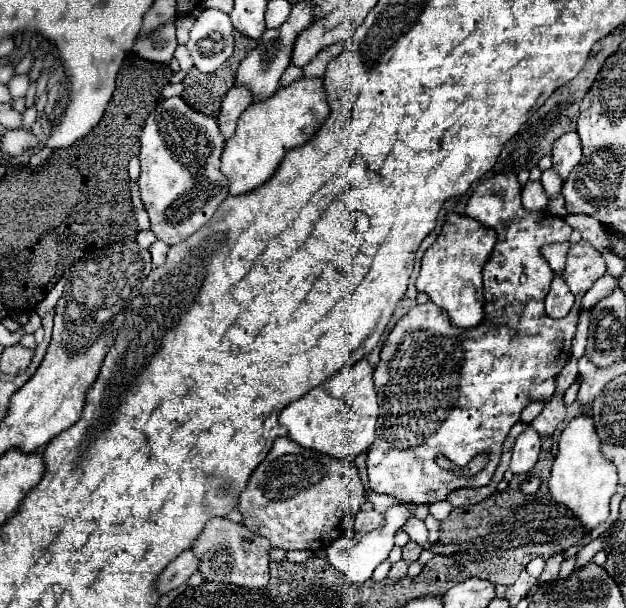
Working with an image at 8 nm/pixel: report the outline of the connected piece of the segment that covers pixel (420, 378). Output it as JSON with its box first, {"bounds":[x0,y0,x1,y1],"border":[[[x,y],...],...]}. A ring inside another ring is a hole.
{"bounds":[367,172,607,504],"border":[[[507,172],[507,174],[497,174],[489,180],[485,180],[483,184],[479,184],[475,188],[475,192],[471,194],[469,202],[467,202],[467,216],[479,220],[481,224],[493,228],[497,232],[497,244],[493,248],[493,254],[489,256],[487,264],[483,266],[483,284],[484,284],[484,305],[486,309],[486,292],[489,292],[491,298],[487,298],[489,302],[493,302],[493,318],[485,318],[479,326],[475,328],[457,328],[457,326],[451,326],[451,320],[447,316],[447,312],[443,308],[439,308],[437,304],[433,304],[431,300],[425,302],[423,306],[415,306],[411,308],[397,324],[395,328],[391,330],[391,334],[387,336],[383,348],[381,348],[381,360],[375,368],[375,388],[379,392],[379,418],[377,418],[377,434],[375,434],[375,442],[371,444],[369,452],[367,452],[367,474],[369,474],[369,486],[373,492],[379,492],[379,494],[389,494],[401,502],[411,502],[411,504],[433,504],[433,502],[441,502],[445,500],[453,490],[459,490],[459,488],[481,488],[481,486],[487,486],[493,478],[493,472],[499,464],[499,458],[501,458],[501,446],[503,446],[503,440],[507,438],[509,430],[513,424],[519,422],[519,416],[521,416],[521,410],[529,404],[529,402],[549,402],[555,394],[555,376],[561,372],[561,368],[567,364],[567,360],[571,358],[571,340],[575,336],[575,330],[577,330],[577,320],[579,320],[579,312],[581,312],[581,298],[585,296],[585,292],[593,286],[593,282],[597,278],[601,278],[607,270],[605,266],[605,260],[601,256],[599,250],[595,250],[589,242],[581,240],[579,244],[571,244],[571,252],[567,254],[567,266],[563,270],[563,276],[565,276],[565,282],[569,286],[569,290],[573,292],[575,296],[575,304],[571,308],[571,312],[561,318],[561,320],[553,320],[545,314],[545,296],[549,294],[549,288],[551,288],[551,280],[553,280],[553,270],[549,268],[549,264],[545,262],[545,258],[541,256],[541,246],[545,244],[551,244],[551,242],[569,242],[569,236],[571,236],[571,226],[561,220],[559,216],[551,214],[551,212],[545,212],[545,210],[539,210],[539,212],[527,212],[521,204],[521,184],[517,180],[517,176],[513,172]],[[437,454],[443,454],[447,460],[451,460],[457,468],[465,468],[477,454],[487,454],[489,456],[489,462],[485,464],[485,468],[481,472],[477,472],[475,476],[471,478],[463,478],[463,476],[455,476],[451,470],[445,470],[441,468],[437,462],[435,462],[435,456]]]}

